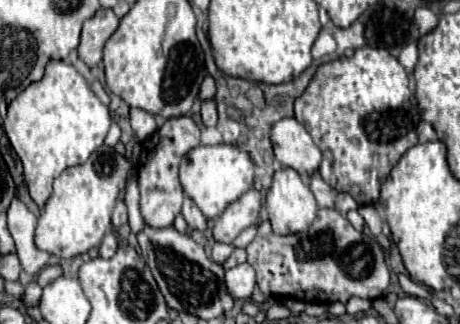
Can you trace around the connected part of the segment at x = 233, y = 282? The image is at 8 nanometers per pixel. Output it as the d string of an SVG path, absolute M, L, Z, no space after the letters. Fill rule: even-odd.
M248 263L236 265L226 271L226 287L234 299L250 299L256 287L256 273Z

